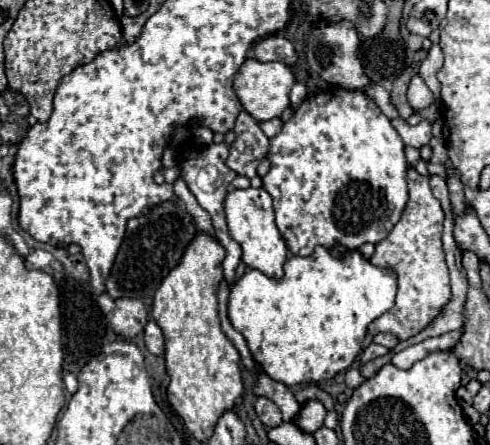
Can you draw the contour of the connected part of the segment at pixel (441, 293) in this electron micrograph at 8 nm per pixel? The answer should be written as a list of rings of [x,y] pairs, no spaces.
[[[409,167],[407,183],[409,183],[407,207],[399,223],[389,233],[389,237],[377,243],[377,249],[369,259],[373,265],[391,269],[397,275],[397,301],[393,309],[383,313],[369,325],[369,333],[377,335],[385,331],[395,335],[399,341],[405,341],[417,335],[419,331],[423,331],[427,325],[431,325],[433,319],[451,301],[449,271],[447,271],[445,253],[441,247],[441,231],[443,231],[445,213],[439,201],[435,199],[435,195],[431,193],[427,177],[419,175],[413,167]]]

